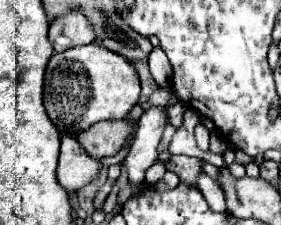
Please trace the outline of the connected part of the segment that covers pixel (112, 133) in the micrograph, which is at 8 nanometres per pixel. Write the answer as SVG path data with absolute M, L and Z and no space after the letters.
M122 120L96 122L88 130L78 134L78 142L88 150L88 154L102 152L104 156L112 156L127 143L135 122Z

